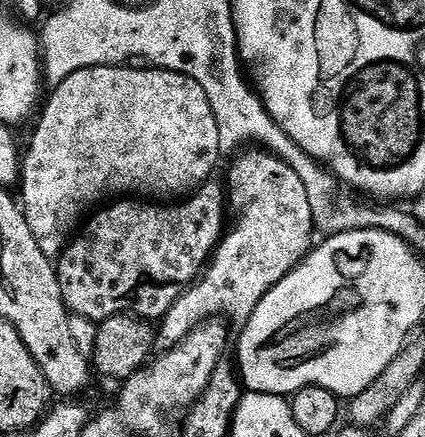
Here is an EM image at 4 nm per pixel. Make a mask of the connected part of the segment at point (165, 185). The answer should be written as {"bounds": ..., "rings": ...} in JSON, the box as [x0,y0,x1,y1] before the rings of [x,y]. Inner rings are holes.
{"bounds":[19,65,223,260],"rings":[[[141,65],[88,67],[79,69],[79,73],[71,73],[71,77],[56,84],[50,91],[53,92],[50,95],[48,92],[40,108],[39,118],[36,120],[37,128],[34,129],[33,136],[29,139],[29,148],[24,148],[19,184],[19,202],[25,208],[27,225],[31,225],[31,233],[35,236],[39,249],[43,249],[47,258],[56,260],[65,250],[67,240],[82,222],[81,214],[84,211],[92,212],[98,205],[116,200],[118,197],[144,197],[149,201],[177,201],[182,197],[192,195],[198,187],[205,186],[214,178],[213,170],[217,167],[217,158],[222,158],[223,155],[219,149],[219,125],[215,121],[211,101],[207,101],[207,93],[203,93],[203,85],[199,85],[199,81],[195,81],[190,75],[160,69],[146,69]]]}

